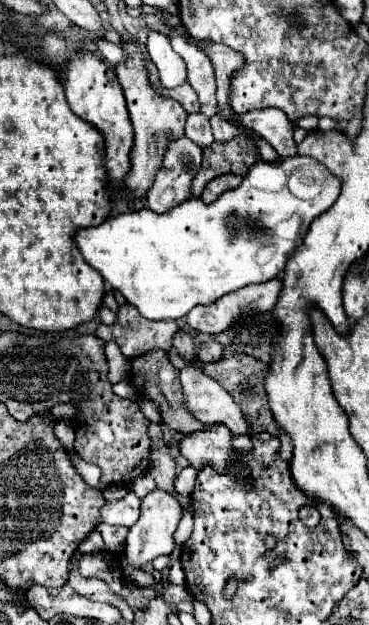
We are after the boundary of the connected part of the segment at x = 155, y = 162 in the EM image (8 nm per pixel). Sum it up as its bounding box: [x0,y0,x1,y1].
[117,45,187,201]

